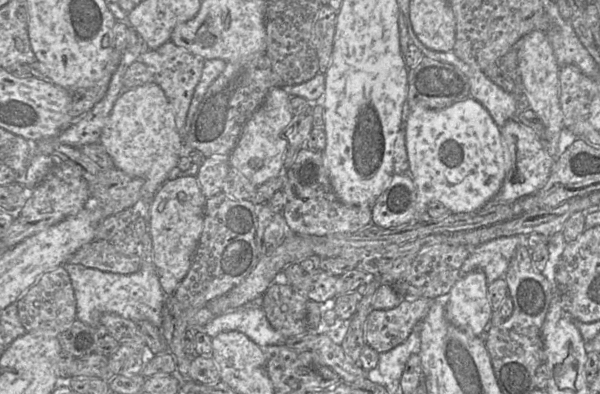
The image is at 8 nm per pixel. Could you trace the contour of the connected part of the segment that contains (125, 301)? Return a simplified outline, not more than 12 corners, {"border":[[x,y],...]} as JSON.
{"border":[[64,265],[76,319],[104,313],[161,328],[155,265],[124,275]]}

